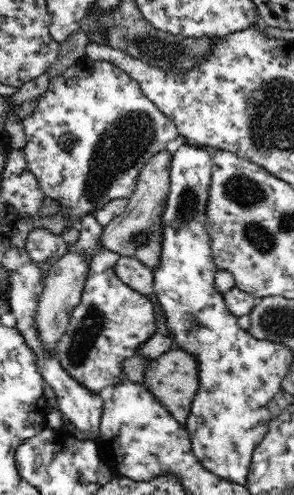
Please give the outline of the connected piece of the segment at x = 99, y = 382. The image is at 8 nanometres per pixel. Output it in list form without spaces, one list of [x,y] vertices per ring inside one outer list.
[[[94,212],[86,213],[77,228],[79,237],[74,246],[83,256],[87,256],[89,274],[81,302],[73,311],[65,335],[55,345],[55,356],[74,380],[90,392],[105,396],[125,376],[122,361],[137,356],[141,351],[139,347],[157,333],[157,311],[147,296],[134,291],[117,278],[114,265],[121,255],[101,245],[103,226]]]

